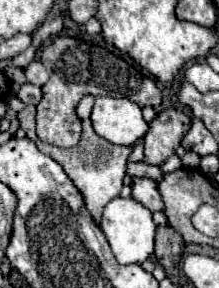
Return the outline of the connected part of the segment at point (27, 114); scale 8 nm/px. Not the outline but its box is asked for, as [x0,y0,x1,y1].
[18,105,132,223]

